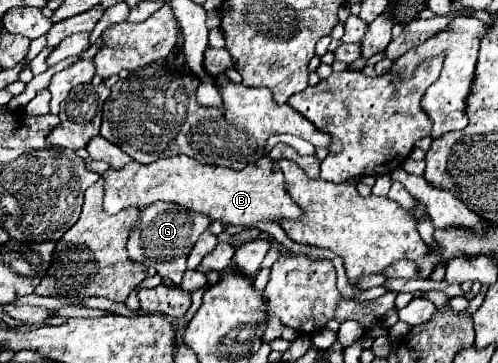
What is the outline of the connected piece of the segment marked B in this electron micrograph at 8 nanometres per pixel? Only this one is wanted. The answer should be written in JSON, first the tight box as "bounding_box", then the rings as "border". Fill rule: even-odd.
{"bounding_box":[104,155,304,227],"border":[[[184,155],[164,157],[148,165],[130,161],[124,169],[108,169],[104,173],[104,179],[106,213],[120,213],[126,207],[140,209],[156,201],[170,201],[186,207],[188,211],[200,211],[212,221],[240,227],[284,219],[296,221],[300,219],[300,215],[304,215],[304,211],[296,207],[294,199],[288,195],[284,175],[274,169],[274,161],[268,155],[264,155],[256,163],[248,163],[248,167],[240,171],[196,163],[196,159]]]}

